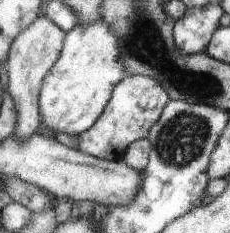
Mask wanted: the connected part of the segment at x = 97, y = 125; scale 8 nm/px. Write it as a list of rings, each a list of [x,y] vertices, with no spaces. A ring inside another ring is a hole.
[[[126,75],[112,89],[110,98],[100,116],[86,130],[76,133],[76,149],[99,159],[122,159],[122,153],[131,142],[144,139],[149,128],[158,120],[162,107],[169,101],[161,84],[144,75]]]

